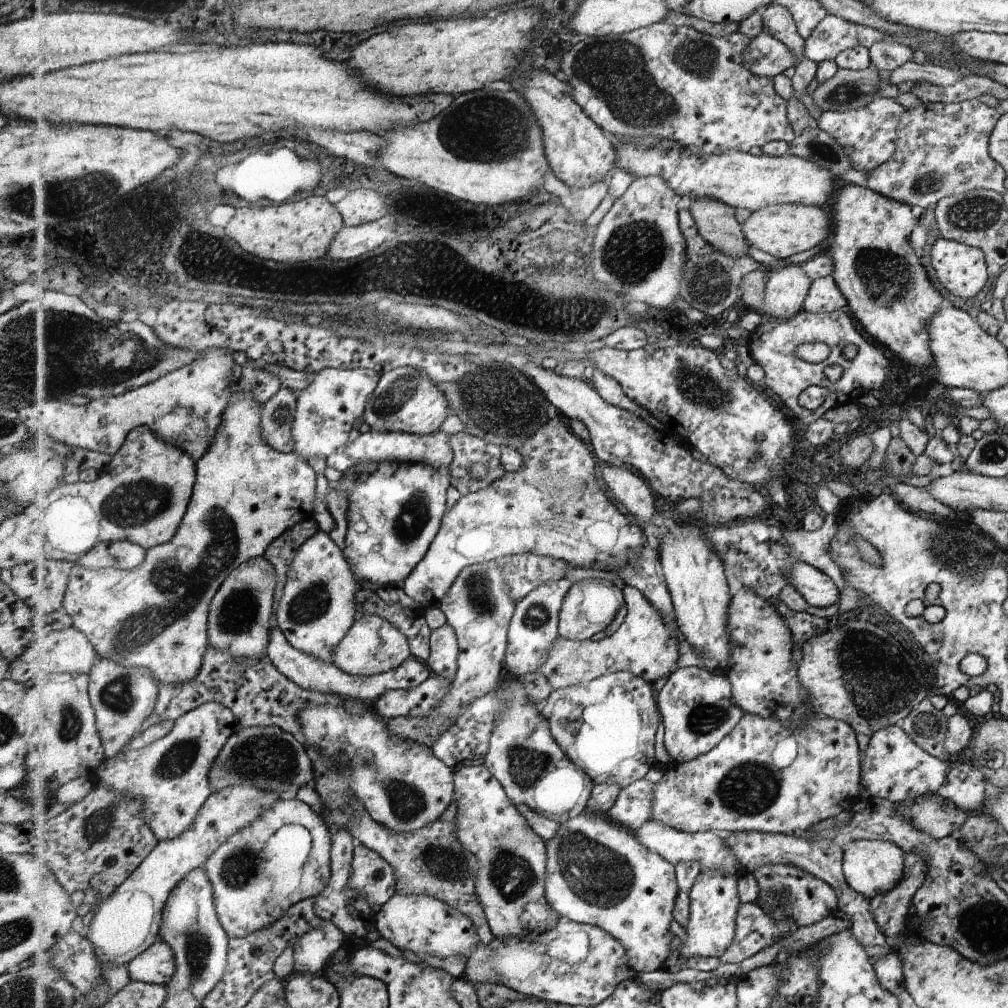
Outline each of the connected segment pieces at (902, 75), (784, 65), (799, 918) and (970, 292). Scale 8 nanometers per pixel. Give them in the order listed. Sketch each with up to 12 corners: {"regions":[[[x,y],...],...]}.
{"regions":[[[909,61],[892,70],[889,82],[925,81],[946,87],[957,82],[955,72],[934,61]],[[763,31],[743,56],[753,73],[773,78],[799,58],[785,42]],[[796,866],[755,870],[760,894],[788,900],[795,926],[839,911],[837,890]],[[937,239],[929,252],[939,284],[959,298],[987,282],[979,248]]]}

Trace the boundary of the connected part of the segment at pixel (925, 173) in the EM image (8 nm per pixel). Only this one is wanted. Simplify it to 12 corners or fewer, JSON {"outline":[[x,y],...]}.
{"outline":[[975,97],[904,110],[867,187],[933,207],[1002,194],[999,116]]}

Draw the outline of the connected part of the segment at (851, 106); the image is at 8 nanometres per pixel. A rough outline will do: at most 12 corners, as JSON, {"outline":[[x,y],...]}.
{"outline":[[839,69],[812,94],[823,111],[869,106],[879,72]]}

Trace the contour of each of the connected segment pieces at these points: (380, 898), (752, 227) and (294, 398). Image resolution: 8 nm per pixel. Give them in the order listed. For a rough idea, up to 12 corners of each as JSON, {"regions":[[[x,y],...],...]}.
{"regions":[[[357,843],[351,886],[378,913],[397,892],[393,866]],[[771,204],[742,225],[758,249],[784,258],[833,235],[825,208]],[[281,388],[266,402],[267,444],[291,453],[298,393]]]}

